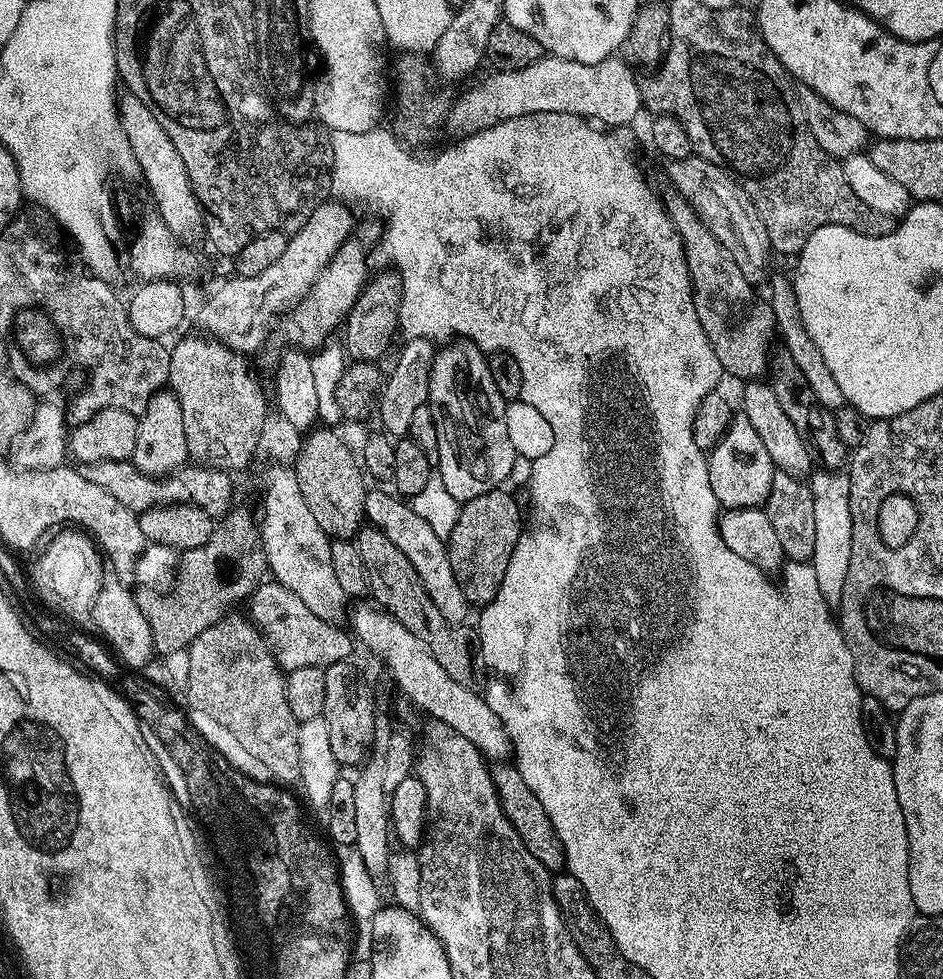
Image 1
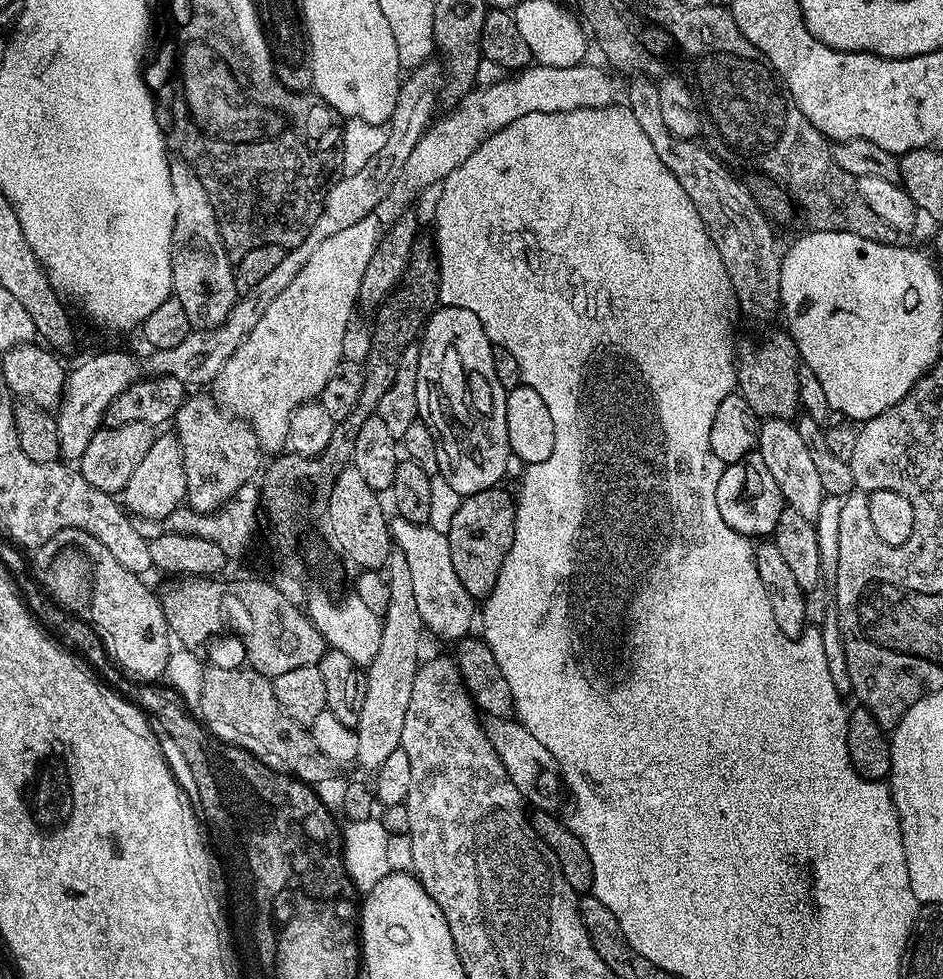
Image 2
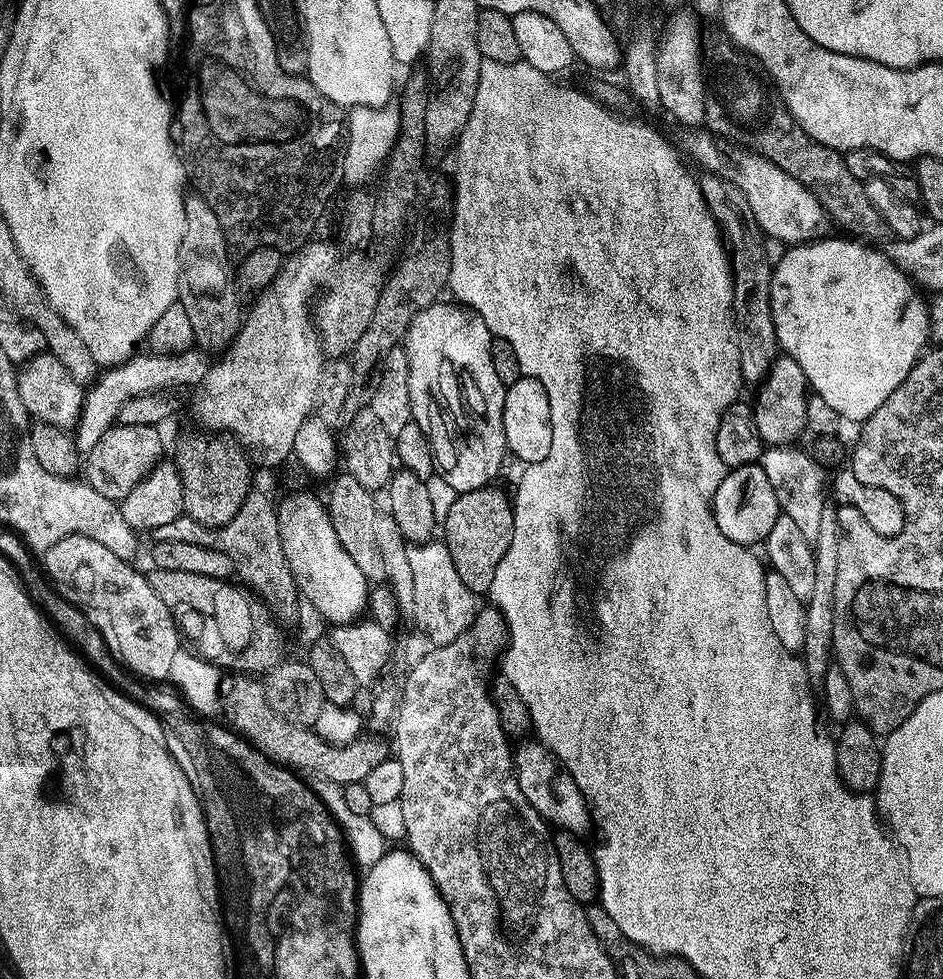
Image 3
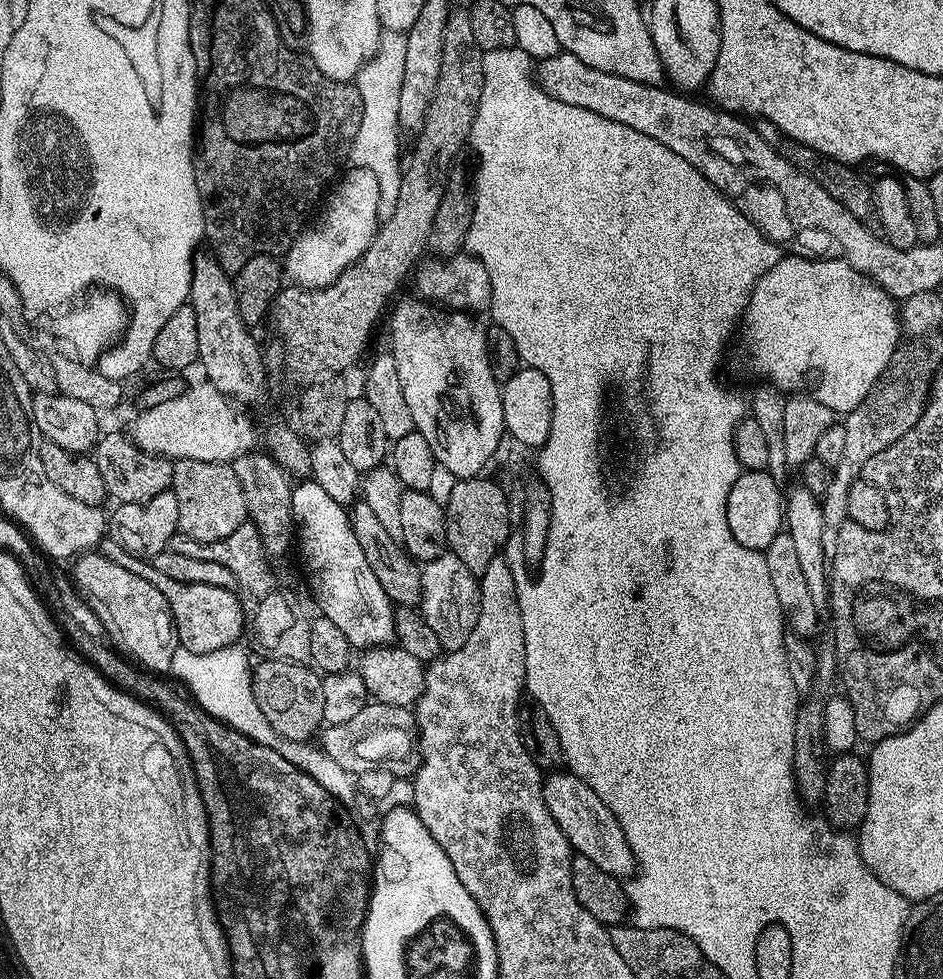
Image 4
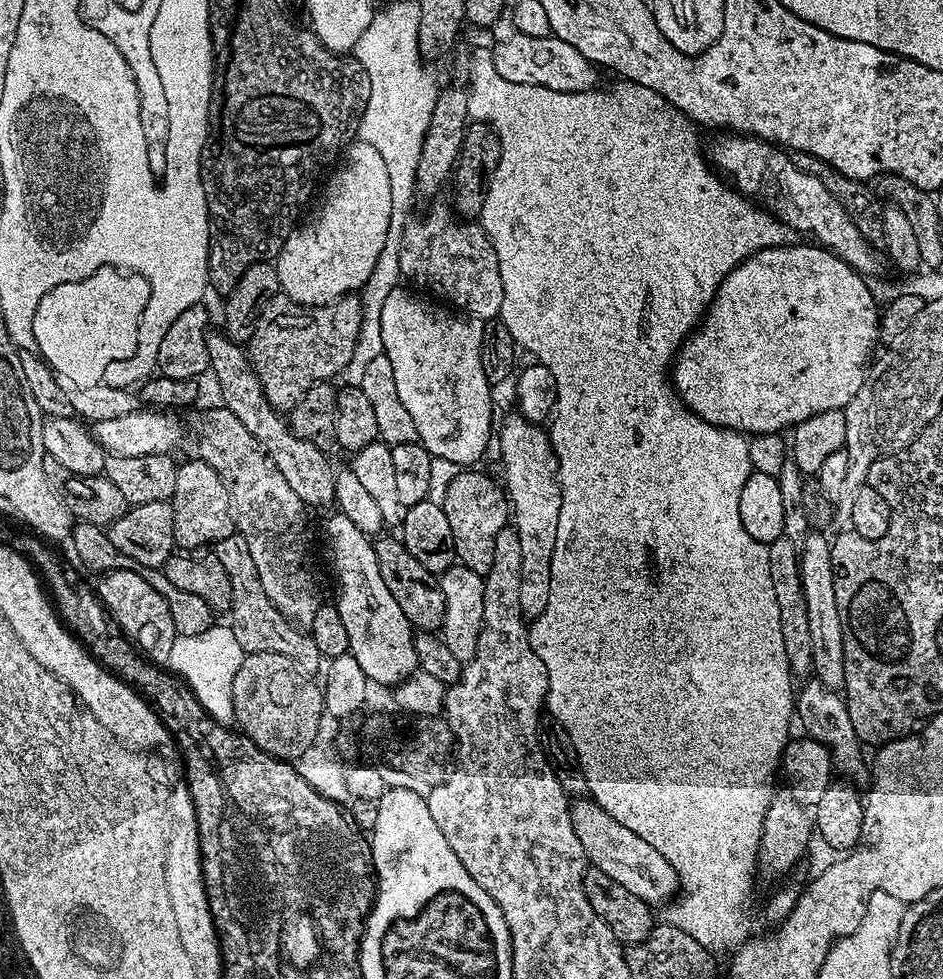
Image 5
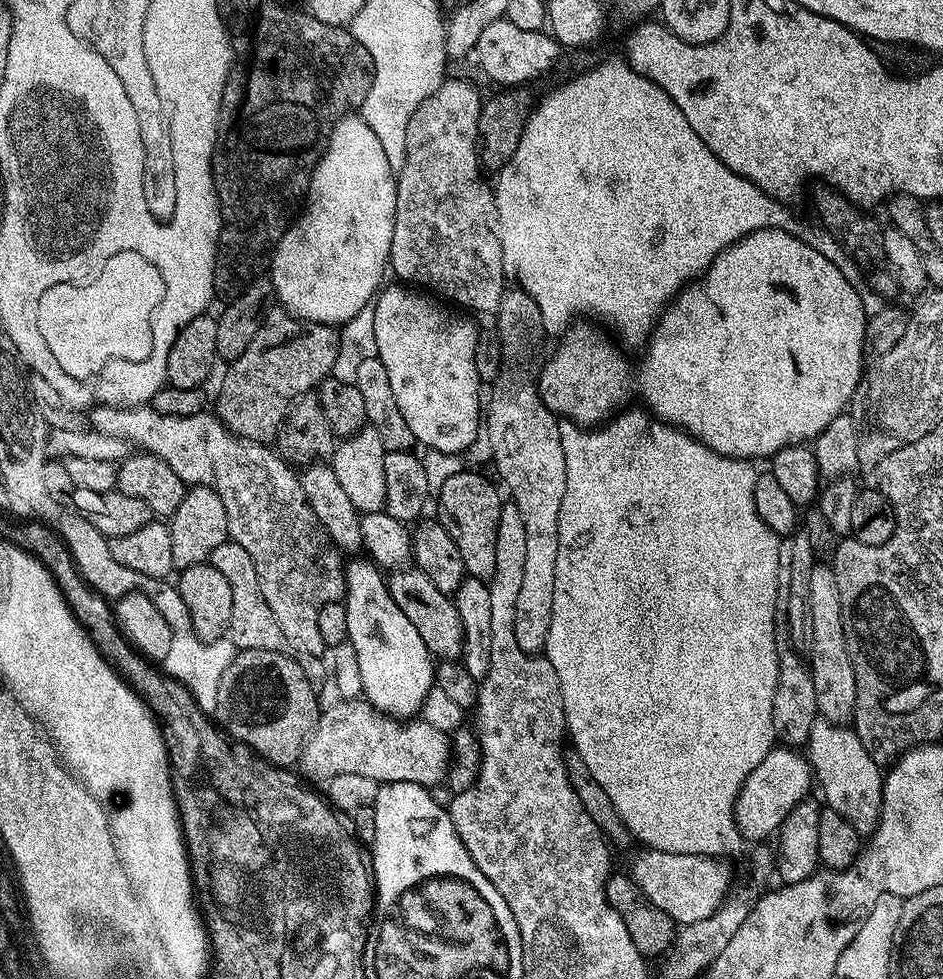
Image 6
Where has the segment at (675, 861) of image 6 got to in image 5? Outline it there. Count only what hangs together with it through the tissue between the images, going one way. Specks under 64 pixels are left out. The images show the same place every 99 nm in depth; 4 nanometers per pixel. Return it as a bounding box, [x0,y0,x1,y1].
[571,798,680,906]

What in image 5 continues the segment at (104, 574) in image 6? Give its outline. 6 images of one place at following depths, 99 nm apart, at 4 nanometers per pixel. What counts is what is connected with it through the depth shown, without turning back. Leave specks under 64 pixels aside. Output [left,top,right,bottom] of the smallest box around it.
[70,522,214,636]

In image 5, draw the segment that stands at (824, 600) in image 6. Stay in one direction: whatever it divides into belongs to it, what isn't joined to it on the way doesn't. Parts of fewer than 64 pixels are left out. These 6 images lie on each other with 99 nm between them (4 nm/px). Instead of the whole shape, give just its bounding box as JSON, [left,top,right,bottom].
[800,531,844,688]

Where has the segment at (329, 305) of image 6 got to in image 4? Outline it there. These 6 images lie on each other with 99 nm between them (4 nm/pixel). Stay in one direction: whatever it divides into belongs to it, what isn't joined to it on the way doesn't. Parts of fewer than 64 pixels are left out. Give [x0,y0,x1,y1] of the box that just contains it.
[286,172,382,288]

